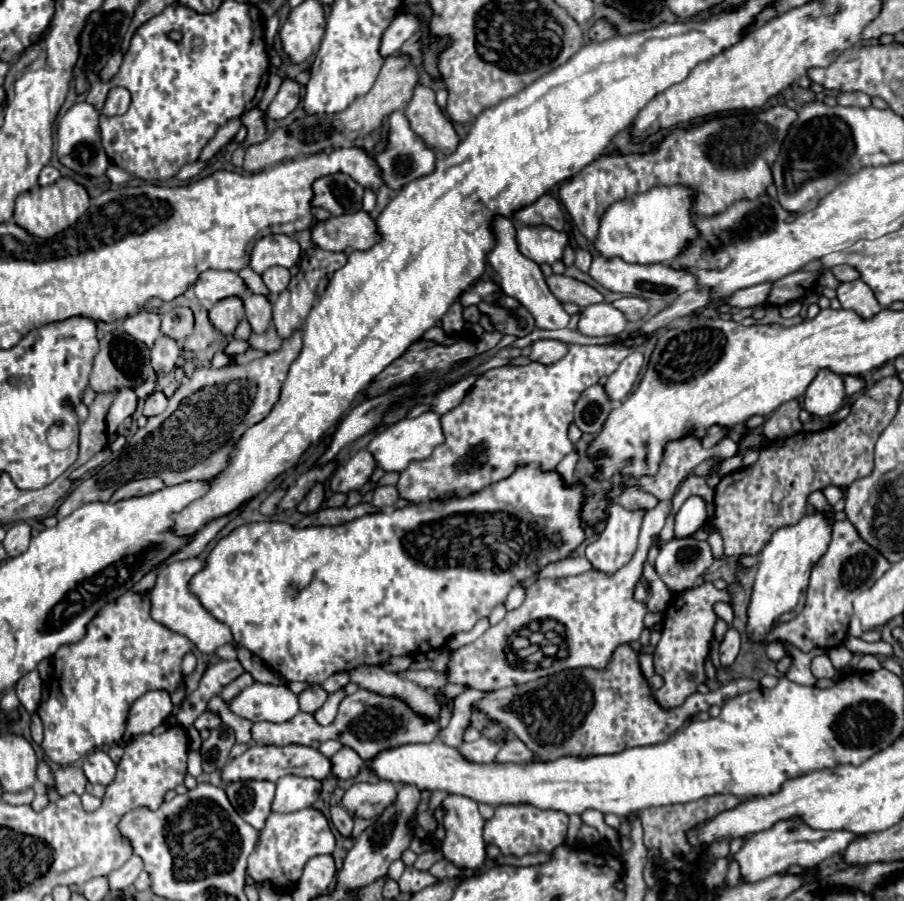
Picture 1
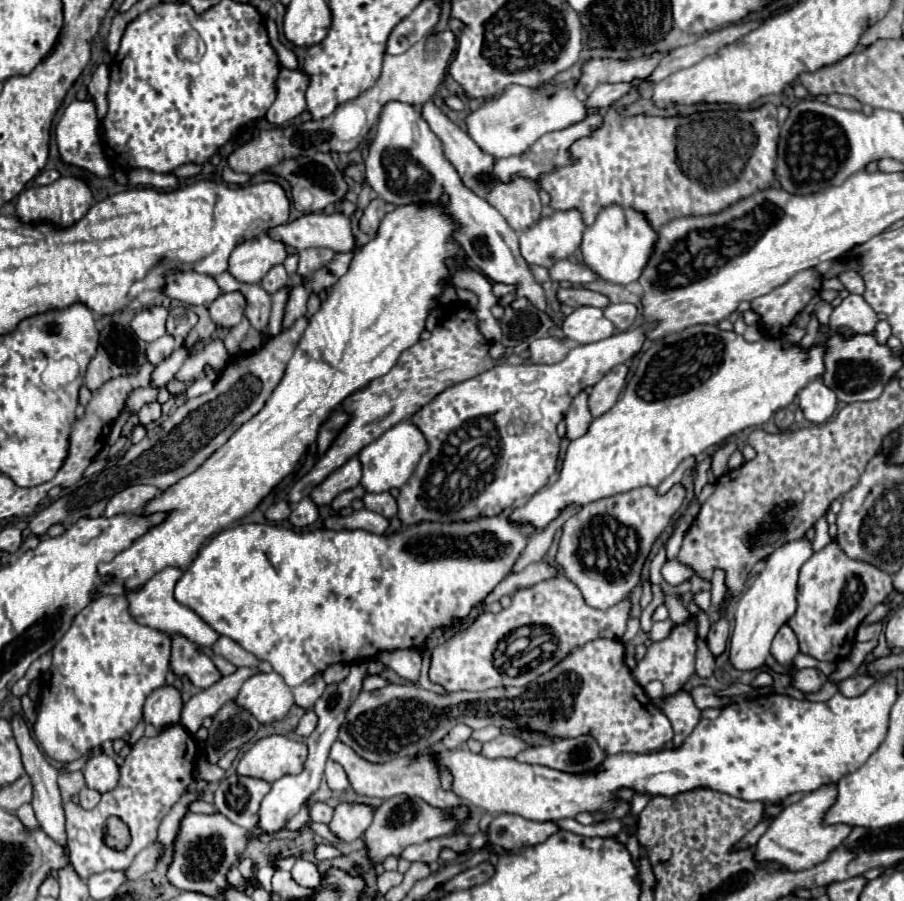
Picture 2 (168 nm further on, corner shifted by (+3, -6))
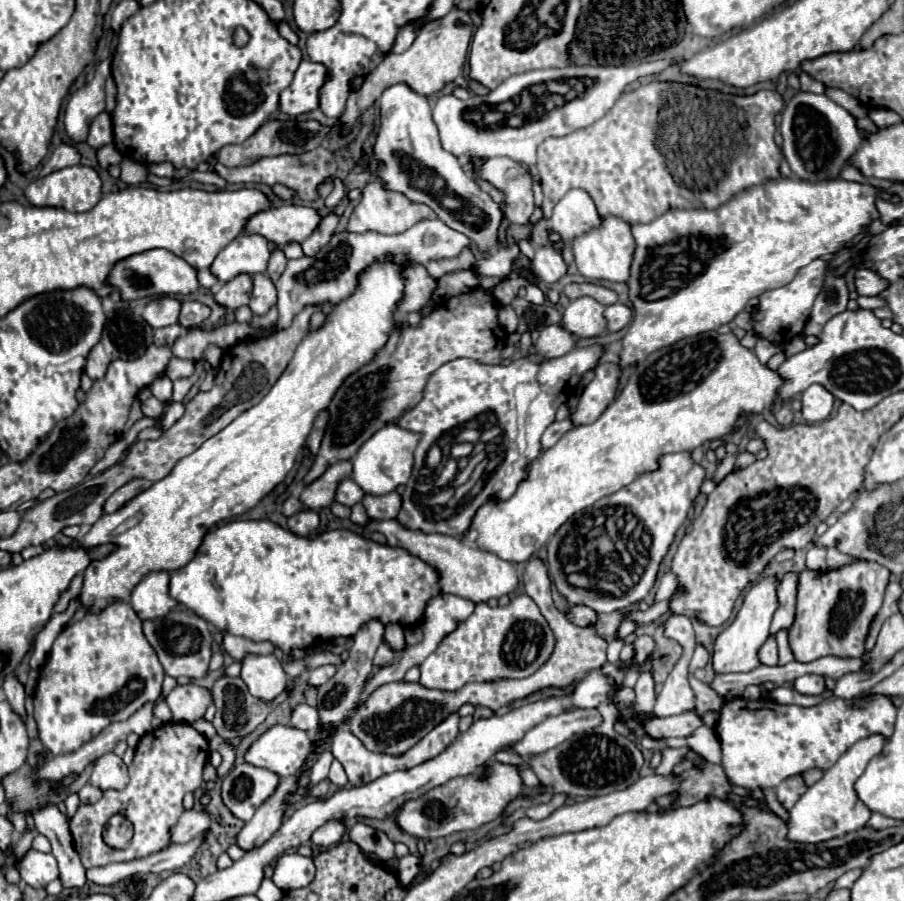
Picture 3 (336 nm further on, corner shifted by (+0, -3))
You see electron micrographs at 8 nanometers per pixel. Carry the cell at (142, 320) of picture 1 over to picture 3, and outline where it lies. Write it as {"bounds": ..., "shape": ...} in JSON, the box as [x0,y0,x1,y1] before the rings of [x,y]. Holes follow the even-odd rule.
{"bounds":[144,296,180,328],"shape":[[[170,296],[150,300],[144,308],[144,320],[152,328],[164,328],[164,326],[176,324],[178,314],[180,314],[180,302],[176,298],[170,298]]]}

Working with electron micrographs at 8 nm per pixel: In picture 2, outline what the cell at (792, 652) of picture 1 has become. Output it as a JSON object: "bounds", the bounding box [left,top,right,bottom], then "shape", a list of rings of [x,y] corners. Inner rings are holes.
{"bounds":[771,625,799,679],"shape":[[[783,625],[783,627],[779,629],[779,633],[775,635],[775,639],[773,639],[771,655],[777,659],[779,665],[789,667],[787,675],[789,675],[791,679],[795,677],[795,665],[793,665],[793,659],[795,659],[797,653],[799,653],[797,637],[795,637],[795,633],[789,629],[789,625]]]}

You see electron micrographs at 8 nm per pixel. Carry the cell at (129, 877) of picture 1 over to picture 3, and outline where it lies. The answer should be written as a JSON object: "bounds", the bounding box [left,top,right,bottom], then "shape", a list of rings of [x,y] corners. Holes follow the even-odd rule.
{"bounds":[172,808,210,844],"shape":[[[206,808],[186,810],[180,816],[176,828],[172,830],[172,844],[184,844],[208,828],[210,828],[210,814],[206,812]]]}

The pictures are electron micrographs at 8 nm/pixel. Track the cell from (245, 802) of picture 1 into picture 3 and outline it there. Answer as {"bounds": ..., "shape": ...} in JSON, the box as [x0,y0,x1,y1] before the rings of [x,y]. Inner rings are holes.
{"bounds":[222,762,280,822],"shape":[[[248,762],[234,766],[222,780],[222,800],[230,812],[248,822],[254,812],[274,794],[280,776]]]}

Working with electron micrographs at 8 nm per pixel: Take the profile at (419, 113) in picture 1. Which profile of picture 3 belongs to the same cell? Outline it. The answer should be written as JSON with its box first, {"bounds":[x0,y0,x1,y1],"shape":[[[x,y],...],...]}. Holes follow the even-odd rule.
{"bounds":[476,158,534,224],"shape":[[[490,158],[482,168],[476,170],[476,174],[504,192],[504,204],[508,206],[504,210],[504,214],[510,222],[514,222],[514,224],[526,224],[528,222],[528,218],[534,210],[534,196],[532,196],[532,178],[530,178],[530,172],[526,166],[514,162],[512,158],[496,158],[496,160]]]}

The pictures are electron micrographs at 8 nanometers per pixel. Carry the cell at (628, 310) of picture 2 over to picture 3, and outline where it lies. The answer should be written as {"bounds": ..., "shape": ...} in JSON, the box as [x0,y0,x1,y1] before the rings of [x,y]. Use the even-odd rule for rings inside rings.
{"bounds":[604,304,632,332],"shape":[[[612,304],[612,306],[606,306],[604,318],[606,318],[606,322],[608,322],[606,330],[608,330],[608,332],[618,332],[618,330],[622,330],[624,326],[630,324],[630,320],[632,320],[632,310],[630,310],[628,306],[624,306],[624,304]]]}

